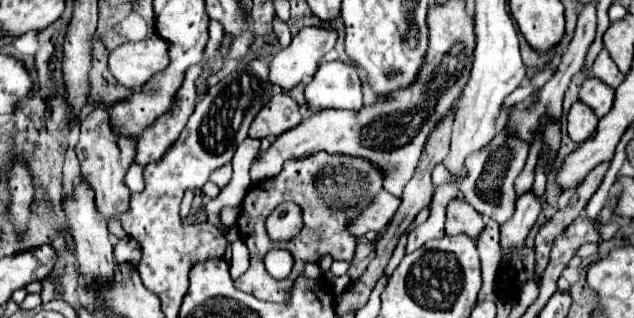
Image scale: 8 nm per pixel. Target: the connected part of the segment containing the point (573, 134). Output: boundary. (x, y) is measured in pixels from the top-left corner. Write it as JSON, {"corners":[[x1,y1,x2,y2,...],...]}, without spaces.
{"corners":[[580,99,570,107,568,113,568,135,574,143,584,143,594,127,598,125,598,117,590,111,590,107,586,107,586,103,582,103]]}

